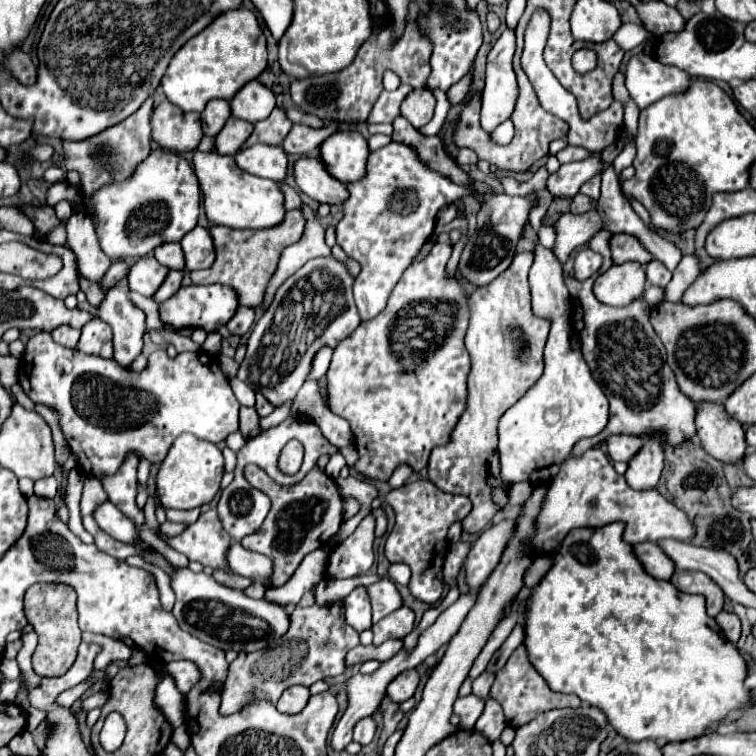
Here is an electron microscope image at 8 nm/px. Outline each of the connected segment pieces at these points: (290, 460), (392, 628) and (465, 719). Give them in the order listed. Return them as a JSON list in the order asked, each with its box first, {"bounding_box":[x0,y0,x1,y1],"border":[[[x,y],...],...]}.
[{"bounding_box":[278,440,304,476],"border":[[[292,440],[292,442],[288,442],[288,444],[284,446],[284,450],[282,450],[282,454],[280,454],[278,466],[280,466],[280,470],[282,470],[284,474],[290,474],[290,476],[292,476],[292,474],[296,474],[301,467],[304,449],[298,445],[298,440]]]},{"bounding_box":[372,606,414,646],"border":[[[402,606],[372,626],[374,644],[380,646],[388,638],[404,638],[408,632],[412,632],[412,628],[414,628],[414,612],[408,606]]]},{"bounding_box":[454,694,484,730],"border":[[[470,694],[470,696],[464,696],[464,698],[458,698],[454,702],[454,714],[460,718],[460,726],[464,726],[466,730],[472,730],[478,716],[482,714],[484,710],[484,698],[478,698],[476,694]]]}]

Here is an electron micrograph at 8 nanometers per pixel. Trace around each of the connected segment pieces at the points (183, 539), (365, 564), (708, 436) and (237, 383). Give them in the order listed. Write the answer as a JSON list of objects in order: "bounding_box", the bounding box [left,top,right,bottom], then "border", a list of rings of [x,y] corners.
[{"bounding_box":[156,508,232,568],"border":[[[212,508],[204,510],[200,518],[178,536],[170,538],[160,530],[156,530],[156,534],[174,550],[186,554],[192,562],[212,568],[226,568],[226,550],[232,538],[224,532],[218,514]]]},{"bounding_box":[326,514,374,578],"border":[[[368,514],[358,528],[334,546],[326,564],[326,578],[352,578],[374,564],[374,516]]]},{"bounding_box":[696,402,748,466],"border":[[[704,402],[698,408],[696,430],[702,448],[712,458],[734,466],[742,464],[748,448],[744,440],[744,426],[736,418],[730,418],[730,414],[726,414],[724,404]]]},{"bounding_box":[229,378,256,407],"border":[[[238,378],[231,379],[229,382],[240,405],[248,407],[255,405],[256,391],[252,390],[252,388],[250,388],[246,382],[242,382]]]}]

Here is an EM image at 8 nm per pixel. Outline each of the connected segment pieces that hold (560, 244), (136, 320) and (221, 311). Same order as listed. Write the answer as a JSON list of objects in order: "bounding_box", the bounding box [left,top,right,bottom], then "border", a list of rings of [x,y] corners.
[{"bounding_box":[552,210,602,266],"border":[[[596,210],[586,214],[562,214],[552,226],[556,230],[553,252],[563,266],[573,250],[602,230],[602,218],[598,218]]]},{"bounding_box":[98,278,146,368],"border":[[[122,278],[122,282],[106,292],[102,304],[98,306],[98,316],[112,326],[114,358],[128,368],[130,362],[142,352],[142,336],[146,332],[144,312],[130,300],[128,278]]]},{"bounding_box":[158,286,238,332],"border":[[[182,286],[174,296],[170,296],[166,302],[158,306],[162,324],[168,324],[172,328],[202,328],[206,332],[214,332],[220,326],[224,326],[238,308],[238,296],[230,286]]]}]

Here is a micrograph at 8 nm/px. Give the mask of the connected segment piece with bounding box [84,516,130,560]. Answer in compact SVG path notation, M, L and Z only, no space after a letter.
M84 516L84 528L94 536L96 546L98 546L102 552L106 552L106 554L110 554L110 556L114 556L114 558L118 558L118 560L126 560L126 558L130 556L130 546L126 546L126 544L110 538L110 536L94 522L92 516Z

